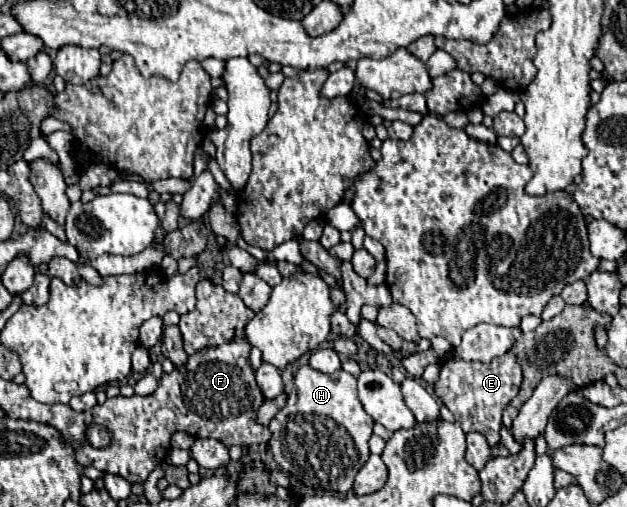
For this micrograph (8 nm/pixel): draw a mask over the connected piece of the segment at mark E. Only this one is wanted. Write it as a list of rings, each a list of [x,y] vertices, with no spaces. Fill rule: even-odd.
[[[513,350],[493,358],[491,362],[465,362],[461,358],[447,356],[439,364],[439,378],[433,384],[435,394],[443,400],[443,404],[451,410],[455,420],[461,424],[465,432],[481,432],[489,446],[495,448],[501,442],[501,414],[511,404],[511,400],[519,394],[523,384],[523,372],[517,362]]]

